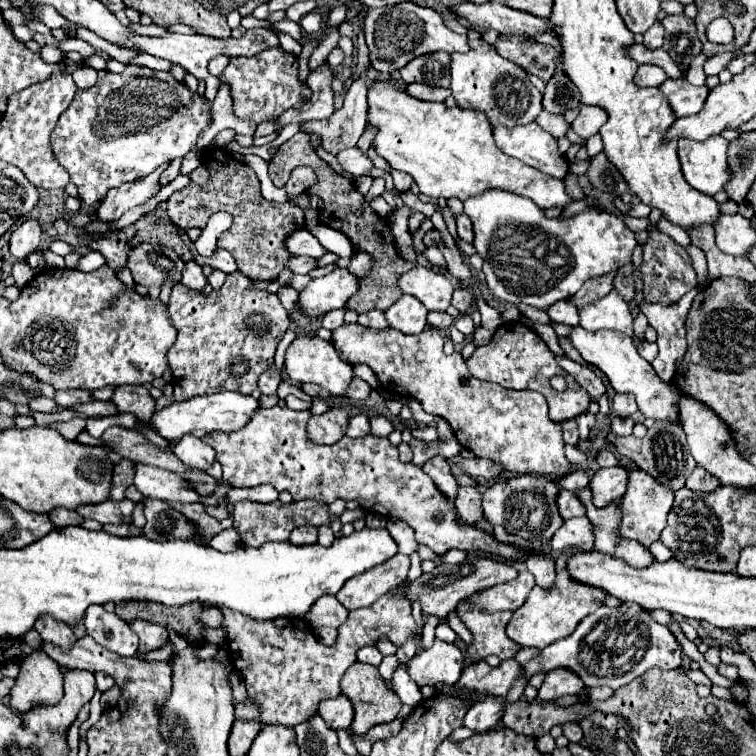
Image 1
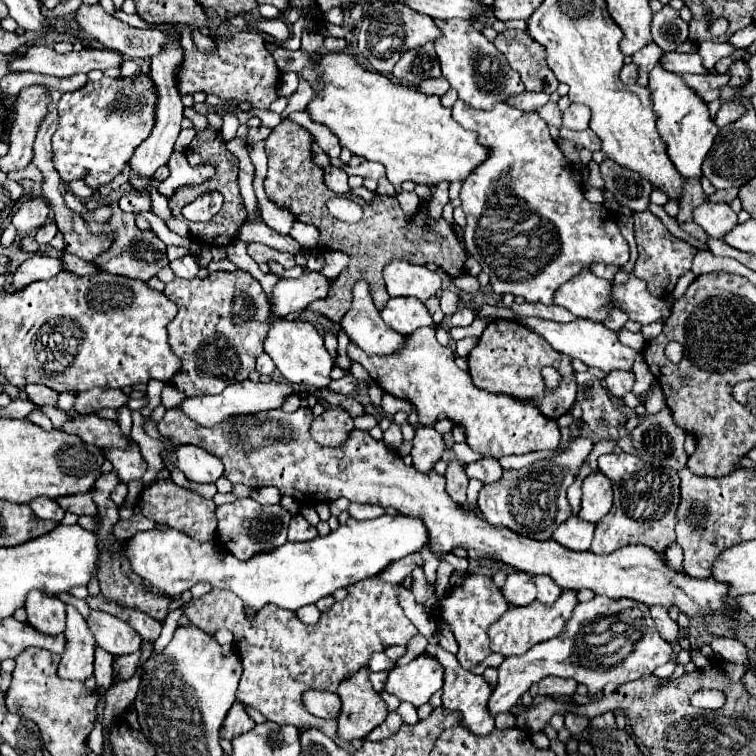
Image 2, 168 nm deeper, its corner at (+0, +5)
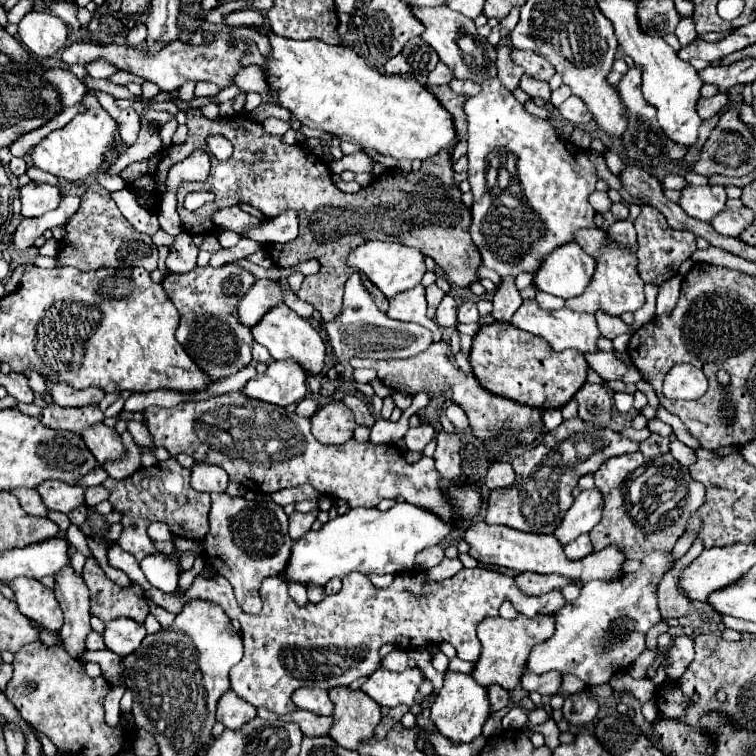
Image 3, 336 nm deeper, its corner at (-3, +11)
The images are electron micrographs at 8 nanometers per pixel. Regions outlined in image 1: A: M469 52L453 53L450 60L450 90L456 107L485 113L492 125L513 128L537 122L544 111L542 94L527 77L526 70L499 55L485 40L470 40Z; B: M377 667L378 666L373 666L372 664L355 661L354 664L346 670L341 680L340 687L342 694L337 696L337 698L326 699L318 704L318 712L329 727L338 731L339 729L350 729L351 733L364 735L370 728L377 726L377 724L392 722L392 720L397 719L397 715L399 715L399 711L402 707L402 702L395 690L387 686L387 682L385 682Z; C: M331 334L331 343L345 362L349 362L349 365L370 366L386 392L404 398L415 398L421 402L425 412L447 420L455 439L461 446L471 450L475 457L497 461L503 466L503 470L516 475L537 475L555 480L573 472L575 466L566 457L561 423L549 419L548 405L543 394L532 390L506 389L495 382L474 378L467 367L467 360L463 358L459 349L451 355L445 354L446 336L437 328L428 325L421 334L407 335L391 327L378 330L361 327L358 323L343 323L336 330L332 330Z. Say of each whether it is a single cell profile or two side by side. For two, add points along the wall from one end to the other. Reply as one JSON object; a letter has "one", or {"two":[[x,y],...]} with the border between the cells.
{"A":"one","B":{"two":[[342,694],[352,704],[353,719],[350,728]]},"C":"one"}

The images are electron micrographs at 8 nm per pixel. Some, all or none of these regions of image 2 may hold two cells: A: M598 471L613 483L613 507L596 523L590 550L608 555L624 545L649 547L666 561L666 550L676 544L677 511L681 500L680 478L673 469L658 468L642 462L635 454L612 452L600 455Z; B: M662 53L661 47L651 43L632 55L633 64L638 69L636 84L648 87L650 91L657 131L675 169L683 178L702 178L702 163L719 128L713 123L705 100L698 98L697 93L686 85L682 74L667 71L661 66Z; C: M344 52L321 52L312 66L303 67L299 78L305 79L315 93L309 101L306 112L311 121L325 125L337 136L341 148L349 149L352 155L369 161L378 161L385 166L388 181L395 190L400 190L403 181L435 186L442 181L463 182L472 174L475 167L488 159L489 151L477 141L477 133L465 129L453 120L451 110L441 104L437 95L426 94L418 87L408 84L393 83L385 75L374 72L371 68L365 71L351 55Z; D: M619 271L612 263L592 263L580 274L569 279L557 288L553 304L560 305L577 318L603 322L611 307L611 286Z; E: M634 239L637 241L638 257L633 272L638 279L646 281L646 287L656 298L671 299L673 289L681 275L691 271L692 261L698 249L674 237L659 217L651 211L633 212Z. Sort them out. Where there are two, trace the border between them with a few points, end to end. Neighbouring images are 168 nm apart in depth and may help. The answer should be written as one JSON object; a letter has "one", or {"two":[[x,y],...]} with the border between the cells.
{"A":"one","B":{"two":[[659,62],[652,67],[648,74],[648,86]]},"C":"one","D":{"two":[[589,270],[597,276],[612,281]]},"E":"one"}

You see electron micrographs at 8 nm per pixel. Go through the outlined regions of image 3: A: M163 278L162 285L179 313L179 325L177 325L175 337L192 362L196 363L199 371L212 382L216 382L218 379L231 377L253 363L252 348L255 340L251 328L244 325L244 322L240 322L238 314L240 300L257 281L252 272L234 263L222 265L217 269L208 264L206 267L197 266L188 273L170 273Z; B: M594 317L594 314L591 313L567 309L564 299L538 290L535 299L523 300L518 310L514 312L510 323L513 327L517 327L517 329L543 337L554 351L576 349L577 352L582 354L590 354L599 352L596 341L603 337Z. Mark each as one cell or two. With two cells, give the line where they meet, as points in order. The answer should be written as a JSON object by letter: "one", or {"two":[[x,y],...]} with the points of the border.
{"A":"one","B":{"two":[[535,299],[546,310],[555,310],[564,306]]}}

